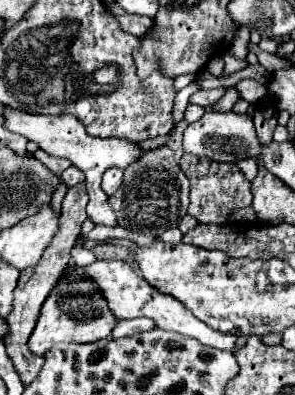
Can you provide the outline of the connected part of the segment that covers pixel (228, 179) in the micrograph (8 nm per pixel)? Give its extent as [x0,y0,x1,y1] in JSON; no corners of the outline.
[179,157,251,225]

